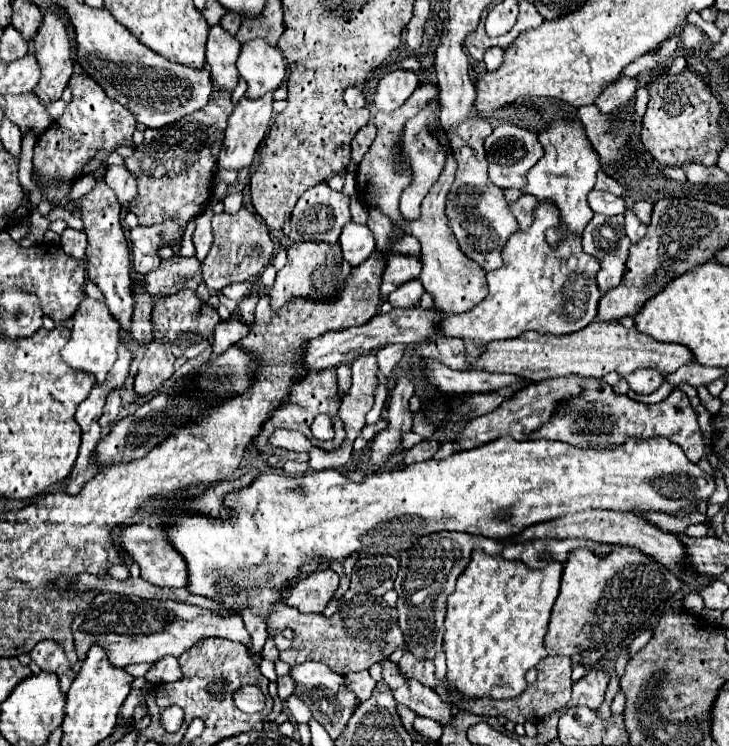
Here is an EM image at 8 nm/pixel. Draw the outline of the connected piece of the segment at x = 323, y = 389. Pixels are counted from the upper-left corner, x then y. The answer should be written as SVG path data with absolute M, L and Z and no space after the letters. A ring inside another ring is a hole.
M325 368L325 370L319 370L319 372L311 372L311 374L307 374L297 386L293 386L293 390L289 392L289 402L283 404L283 406L279 406L277 412L273 412L273 416L265 422L261 434L255 438L255 446L257 446L261 452L279 454L279 456L289 456L291 460L301 460L301 454L297 454L297 452L287 452L287 450L283 450L283 448L273 450L273 448L269 446L269 436L271 436L277 428L285 428L285 430L299 430L301 434L305 434L305 436L311 440L313 446L319 446L319 448L323 448L323 450L335 450L335 448L339 448L339 446L343 444L343 440L345 440L343 424L341 424L341 420L337 418L339 406L341 406L341 394L337 392L335 368ZM317 414L329 414L329 416L331 416L331 424L333 424L333 430L335 430L333 440L319 442L317 438L313 438L309 426L311 426L311 422L313 422L313 418L315 418Z

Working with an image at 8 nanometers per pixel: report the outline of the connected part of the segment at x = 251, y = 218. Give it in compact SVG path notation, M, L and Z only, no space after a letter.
M241 206L235 214L217 214L213 216L213 246L201 266L203 282L209 290L217 292L231 282L247 282L257 278L267 264L273 260L273 242L263 220L251 212L247 206Z

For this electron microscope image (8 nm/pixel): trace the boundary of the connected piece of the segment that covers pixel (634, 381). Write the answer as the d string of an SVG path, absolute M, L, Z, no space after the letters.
M643 368L643 370L631 372L627 376L627 382L631 390L635 390L637 394L651 394L663 384L663 376L653 368Z

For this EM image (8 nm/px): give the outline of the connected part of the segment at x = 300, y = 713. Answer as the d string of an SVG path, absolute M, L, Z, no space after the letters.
M291 694L287 700L285 700L289 706L289 712L291 712L291 716L297 720L297 722L309 722L311 720L311 712L309 712L309 708L305 706L305 702L297 696L297 694Z

